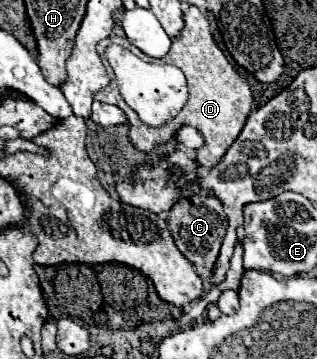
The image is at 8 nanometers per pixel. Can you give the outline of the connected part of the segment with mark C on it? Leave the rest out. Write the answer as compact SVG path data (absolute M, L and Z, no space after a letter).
M195 194L191 198L183 198L179 202L173 204L171 212L169 212L169 228L171 234L175 238L177 248L199 268L207 268L213 270L217 256L219 256L219 248L223 242L223 236L227 232L227 216L223 212L223 204L217 196L207 196L207 194Z

